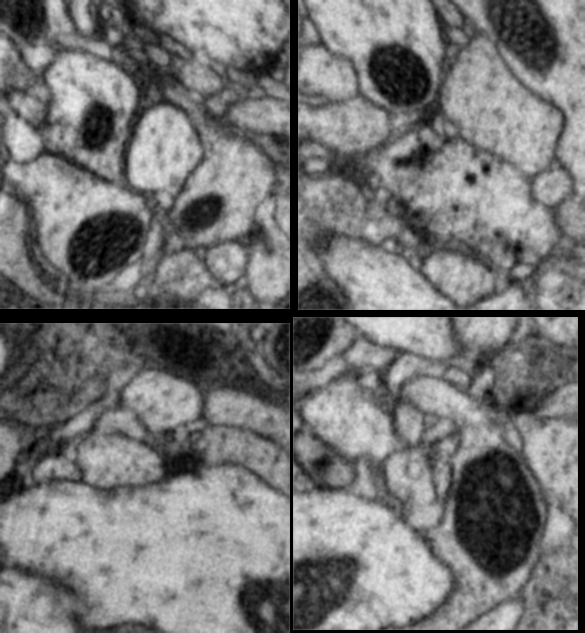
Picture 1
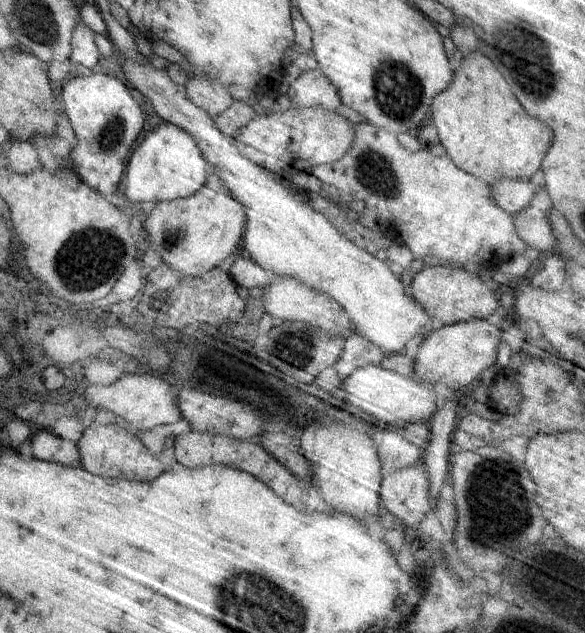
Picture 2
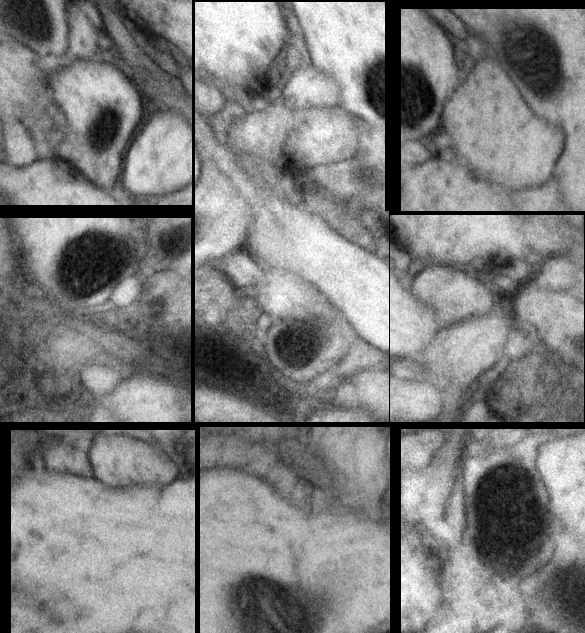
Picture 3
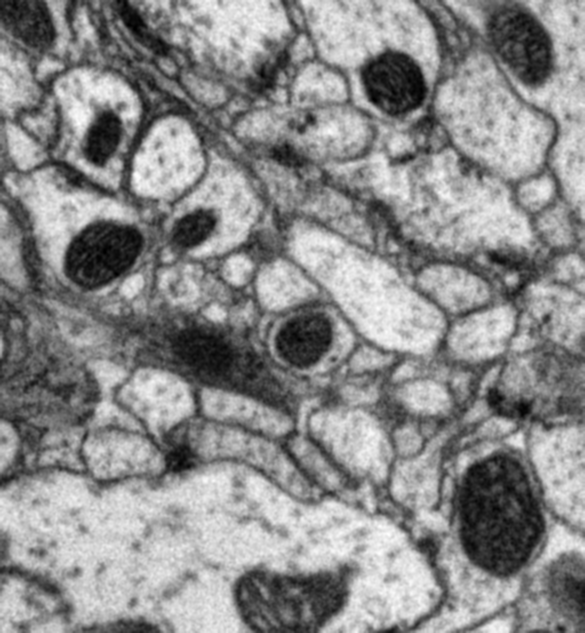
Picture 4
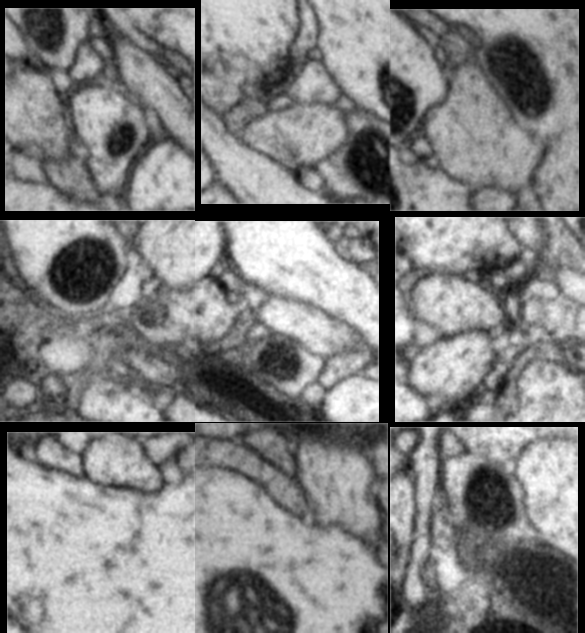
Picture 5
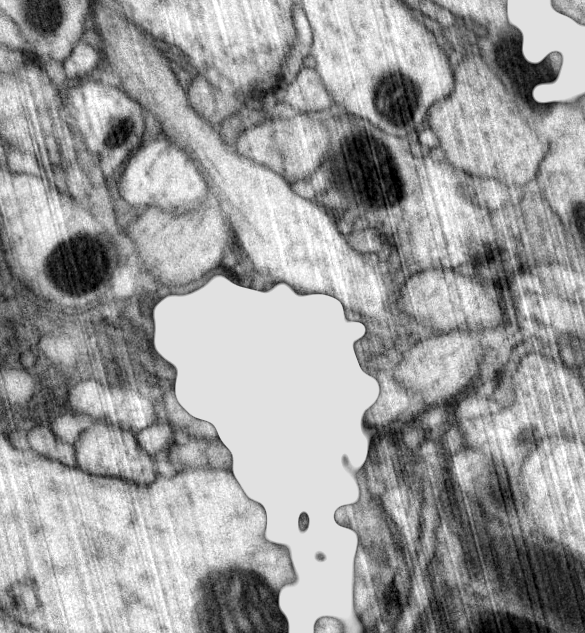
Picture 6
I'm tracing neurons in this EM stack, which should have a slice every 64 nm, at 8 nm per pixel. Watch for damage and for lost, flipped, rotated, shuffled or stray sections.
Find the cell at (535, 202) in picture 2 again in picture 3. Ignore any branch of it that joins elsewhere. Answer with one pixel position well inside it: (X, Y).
(540, 230)

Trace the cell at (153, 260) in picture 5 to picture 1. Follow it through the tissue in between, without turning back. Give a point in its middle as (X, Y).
(218, 204)

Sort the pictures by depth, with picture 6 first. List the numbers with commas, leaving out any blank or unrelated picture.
6, 5, 2, 3, 4, 1

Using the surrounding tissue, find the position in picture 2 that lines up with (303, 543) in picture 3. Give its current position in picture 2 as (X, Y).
(299, 539)

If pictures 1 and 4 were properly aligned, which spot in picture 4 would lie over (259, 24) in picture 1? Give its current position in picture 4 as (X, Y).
(262, 32)

